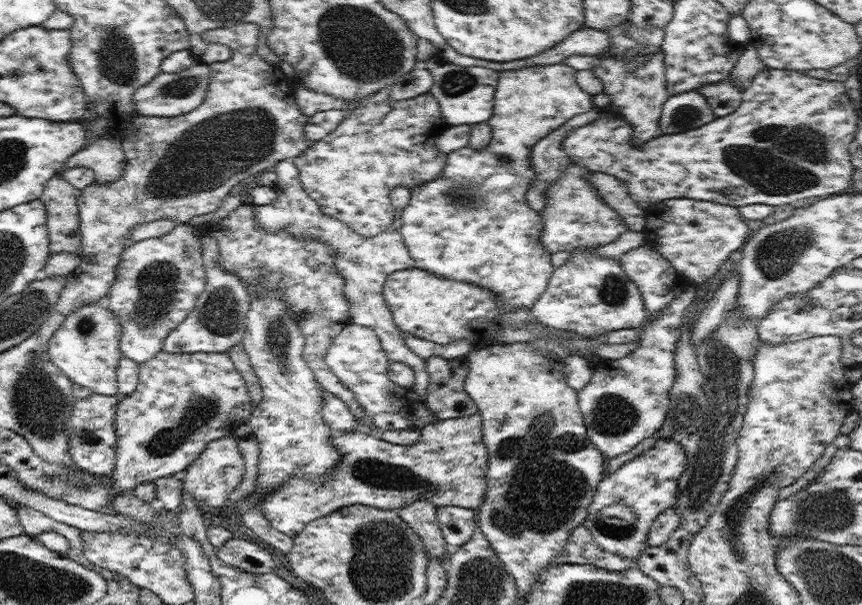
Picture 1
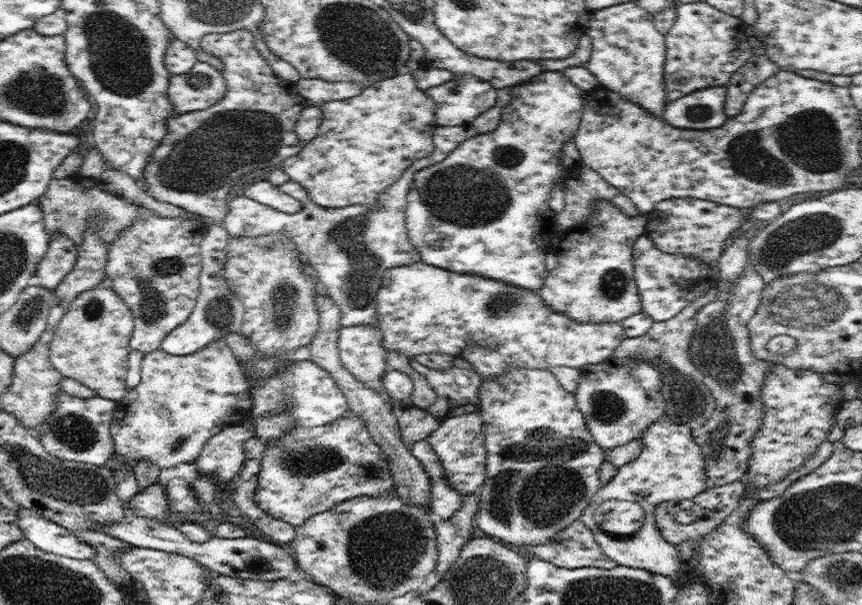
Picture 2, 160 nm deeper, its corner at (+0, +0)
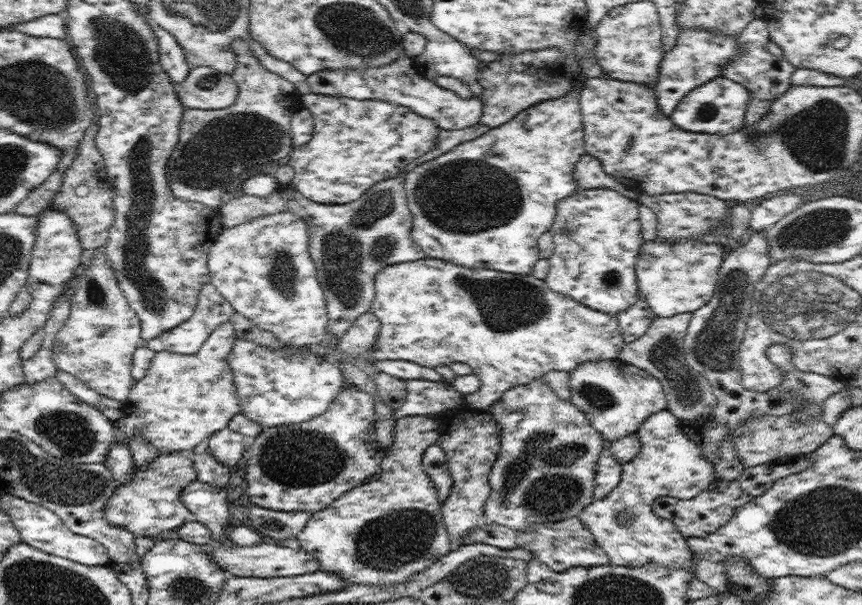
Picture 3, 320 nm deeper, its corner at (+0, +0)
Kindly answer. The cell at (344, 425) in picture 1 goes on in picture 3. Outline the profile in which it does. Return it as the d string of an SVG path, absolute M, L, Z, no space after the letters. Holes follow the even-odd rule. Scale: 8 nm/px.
M237 338L227 358L234 373L241 412L261 428L298 424L319 417L343 388L338 365L331 364L320 352L285 345L282 351Z

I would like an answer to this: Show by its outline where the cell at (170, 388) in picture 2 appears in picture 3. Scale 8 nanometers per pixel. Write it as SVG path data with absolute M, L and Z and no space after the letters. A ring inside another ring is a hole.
M230 320L214 329L202 348L194 354L183 355L174 352L157 352L150 369L142 380L138 380L129 392L128 398L122 401L122 418L116 420L117 434L134 439L144 436L147 442L158 452L191 452L204 438L212 436L229 425L230 419L241 412L237 397L234 373L228 365L227 358L237 339L233 322Z

